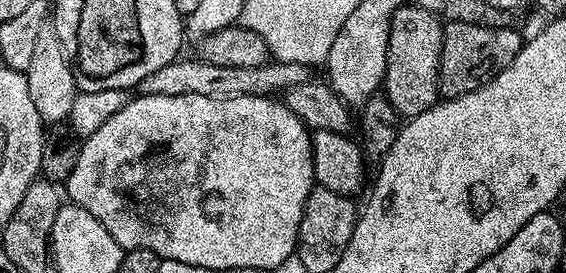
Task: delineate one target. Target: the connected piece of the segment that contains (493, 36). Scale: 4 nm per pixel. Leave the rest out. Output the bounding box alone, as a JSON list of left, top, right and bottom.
[439,21,523,98]

